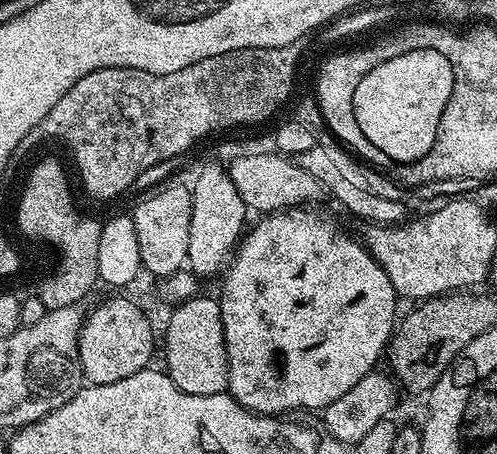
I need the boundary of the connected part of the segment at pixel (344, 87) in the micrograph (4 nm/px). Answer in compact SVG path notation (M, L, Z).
M416 27L413 31L404 31L401 35L392 35L389 39L380 39L369 47L356 47L353 51L340 51L332 55L320 67L316 75L316 103L320 106L320 115L324 123L333 131L335 138L343 143L348 139L348 131L352 131L352 116L348 115L348 101L354 97L354 89L358 89L358 81L370 73L370 69L382 65L382 61L390 61L390 57L410 53L414 49L434 49L438 53L448 51L452 55L452 47L460 47L460 39L452 39L452 29L444 27Z

